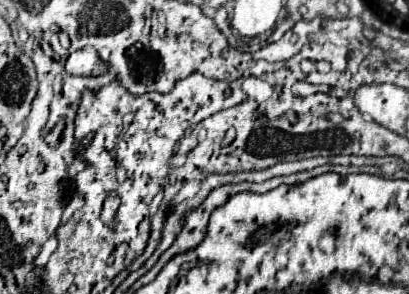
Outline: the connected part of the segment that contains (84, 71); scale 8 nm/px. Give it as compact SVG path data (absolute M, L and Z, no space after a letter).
M87 46L71 54L65 62L65 72L73 76L101 76L109 70L107 62L99 58L95 48Z

